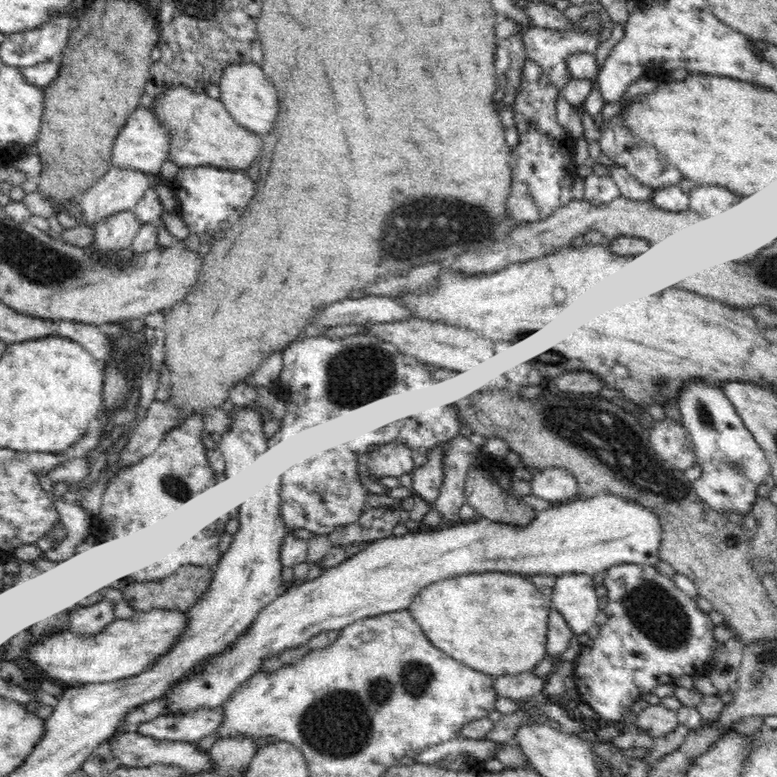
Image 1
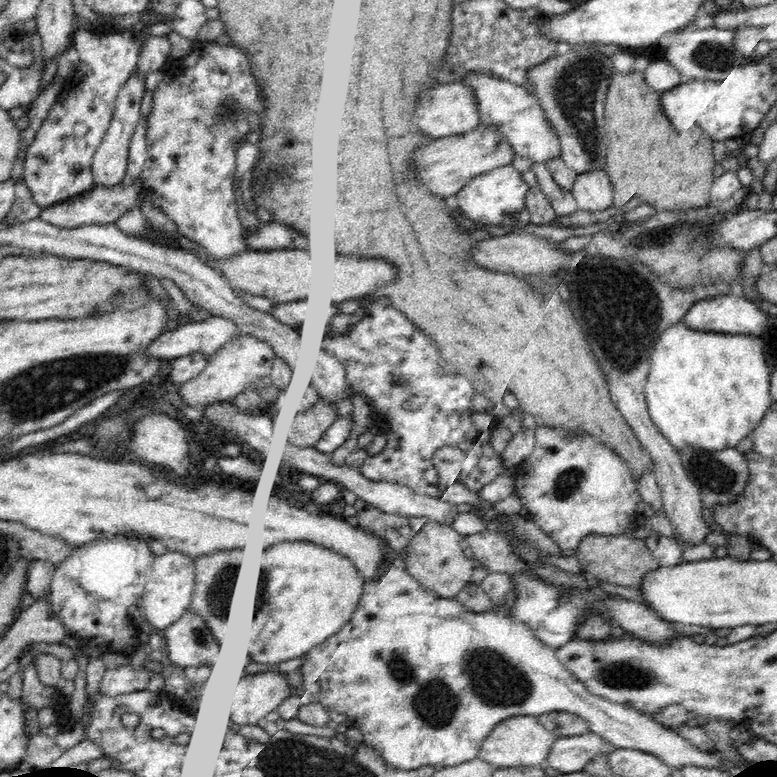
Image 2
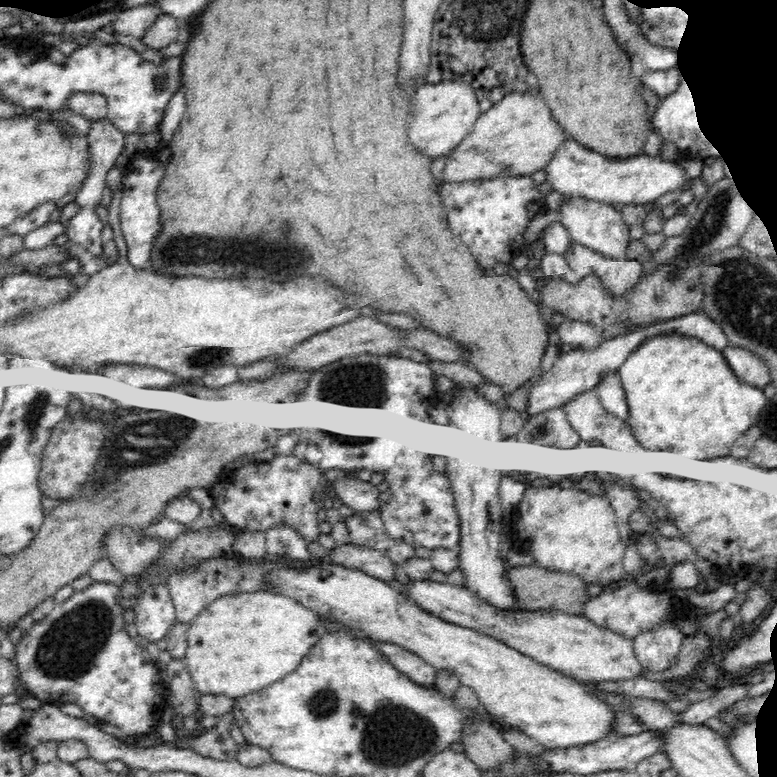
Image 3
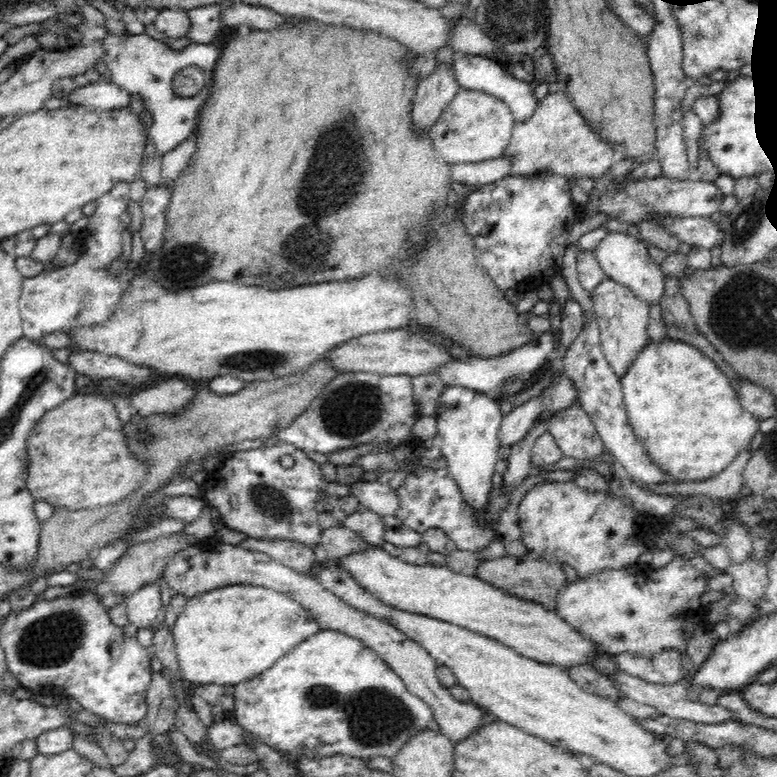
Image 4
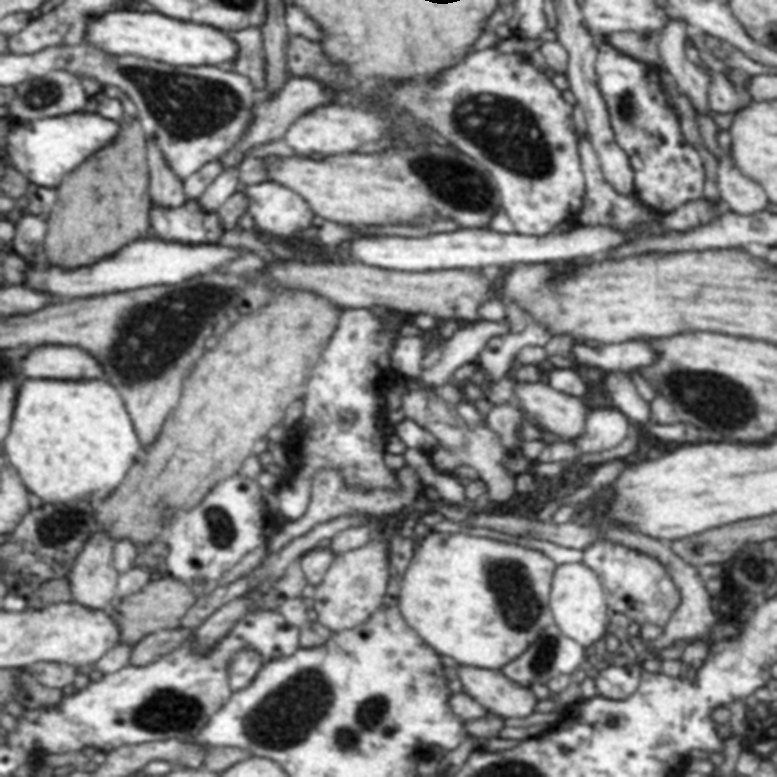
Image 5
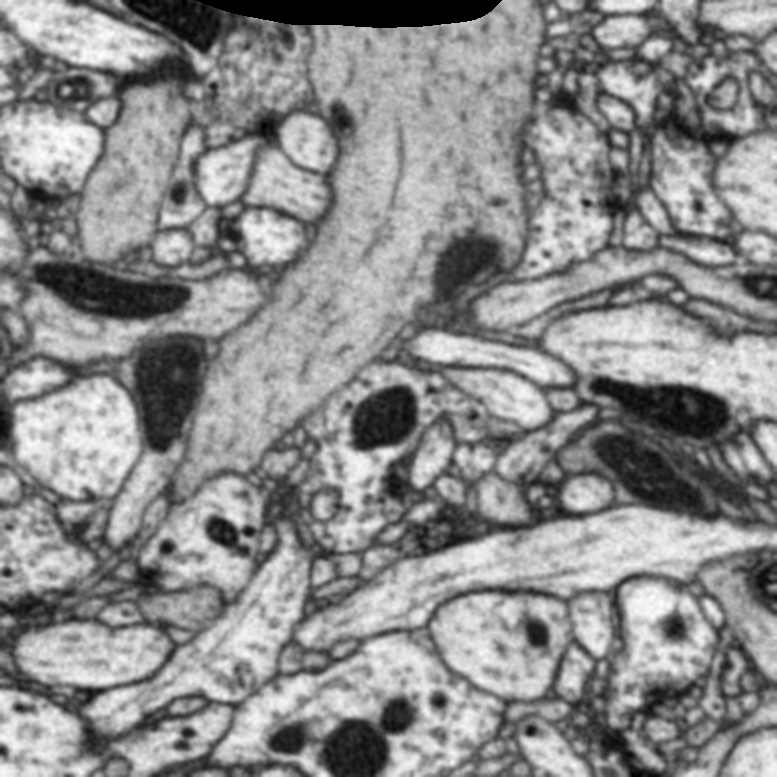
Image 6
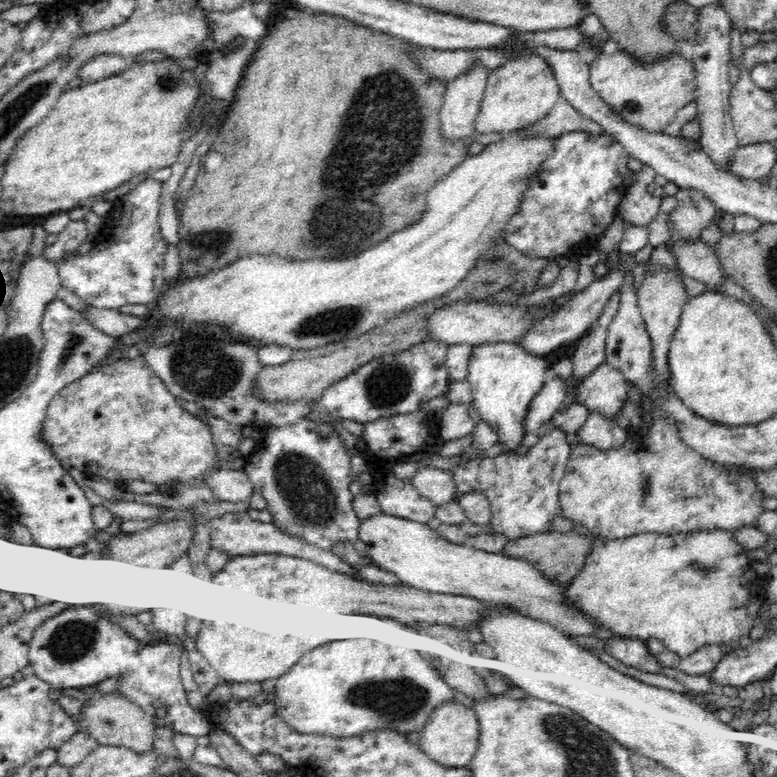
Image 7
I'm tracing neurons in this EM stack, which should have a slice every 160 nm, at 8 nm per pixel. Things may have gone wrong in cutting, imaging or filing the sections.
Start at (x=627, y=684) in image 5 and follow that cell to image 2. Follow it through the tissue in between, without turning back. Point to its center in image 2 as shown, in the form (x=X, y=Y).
(x=120, y=681)

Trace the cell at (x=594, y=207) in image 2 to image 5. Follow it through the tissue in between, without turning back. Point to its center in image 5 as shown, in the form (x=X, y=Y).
(x=166, y=190)

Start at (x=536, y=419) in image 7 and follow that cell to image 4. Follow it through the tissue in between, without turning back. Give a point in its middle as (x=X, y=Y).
(x=515, y=425)

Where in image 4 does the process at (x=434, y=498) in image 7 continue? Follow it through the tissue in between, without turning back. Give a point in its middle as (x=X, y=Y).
(x=381, y=500)

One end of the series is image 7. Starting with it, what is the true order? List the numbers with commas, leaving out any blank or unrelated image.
7, 4, 3, 1, 6, 2, 5

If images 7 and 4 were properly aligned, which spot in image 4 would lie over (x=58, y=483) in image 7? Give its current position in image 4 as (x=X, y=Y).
(x=16, y=522)

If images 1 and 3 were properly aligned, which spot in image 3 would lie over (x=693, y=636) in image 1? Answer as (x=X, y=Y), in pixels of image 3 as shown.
(x=48, y=652)

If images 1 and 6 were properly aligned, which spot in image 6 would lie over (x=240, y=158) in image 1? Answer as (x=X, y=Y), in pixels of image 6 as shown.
(x=287, y=198)

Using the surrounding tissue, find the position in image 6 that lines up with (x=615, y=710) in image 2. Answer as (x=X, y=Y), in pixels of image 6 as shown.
(x=178, y=769)

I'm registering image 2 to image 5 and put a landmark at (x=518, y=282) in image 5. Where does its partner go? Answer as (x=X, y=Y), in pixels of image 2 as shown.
(x=219, y=271)

